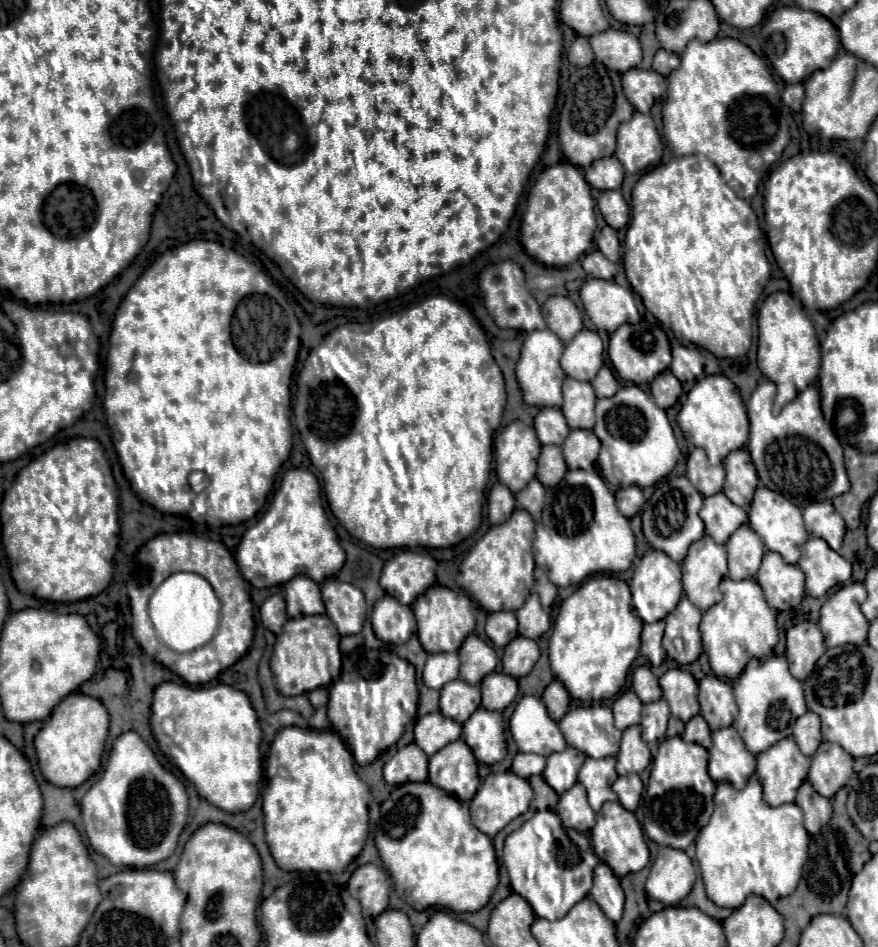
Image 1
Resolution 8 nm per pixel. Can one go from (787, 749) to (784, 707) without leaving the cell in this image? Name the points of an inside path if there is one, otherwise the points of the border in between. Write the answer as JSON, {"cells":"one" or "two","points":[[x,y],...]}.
{"cells":"two","points":[[756,755],[773,747],[773,744],[776,744],[779,740],[792,737]]}

